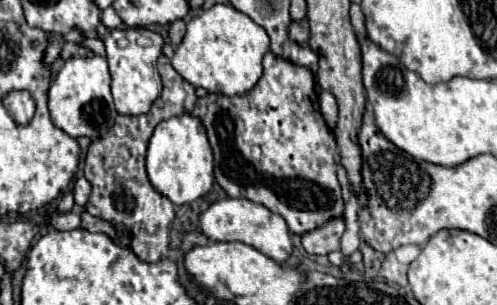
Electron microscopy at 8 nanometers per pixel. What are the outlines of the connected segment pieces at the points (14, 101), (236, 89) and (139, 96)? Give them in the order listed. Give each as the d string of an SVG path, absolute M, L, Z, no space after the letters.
M26 90L9 93L4 106L18 125L27 125L35 113L35 99Z
M213 5L187 23L187 33L175 49L171 63L193 87L203 87L215 95L245 95L257 85L263 73L263 55L267 51L269 35L261 25L233 5Z
M113 29L105 39L107 61L111 71L111 93L115 99L115 109L121 115L141 115L149 113L153 101L161 93L161 77L157 73L157 57L161 55L163 39L149 29Z

